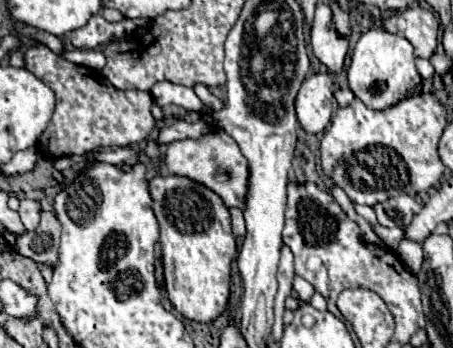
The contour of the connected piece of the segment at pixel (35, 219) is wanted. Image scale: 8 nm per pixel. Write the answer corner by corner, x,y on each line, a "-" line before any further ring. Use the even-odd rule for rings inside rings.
22,200
20,202
18,214
20,214
26,230
34,230
40,224
40,212
42,212
40,202
36,202
36,200

